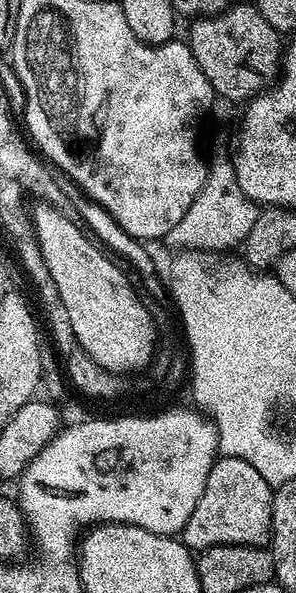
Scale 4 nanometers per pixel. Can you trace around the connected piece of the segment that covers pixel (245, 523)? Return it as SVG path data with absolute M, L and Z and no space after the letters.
M219 456L212 471L208 471L208 483L204 483L204 495L200 495L196 511L192 511L192 515L188 515L188 523L184 523L180 534L182 544L191 551L201 551L217 545L269 546L272 541L274 494L275 490L260 476L260 471L252 467L252 463L244 463L244 459L235 457Z

